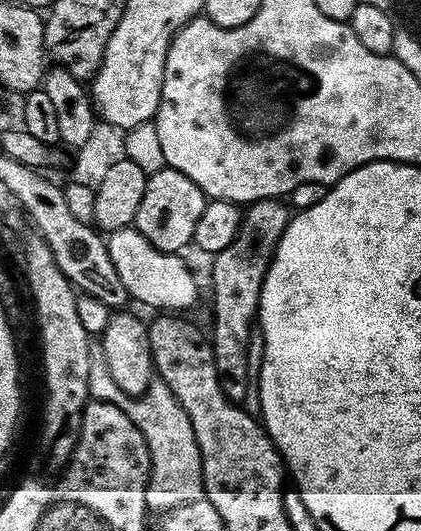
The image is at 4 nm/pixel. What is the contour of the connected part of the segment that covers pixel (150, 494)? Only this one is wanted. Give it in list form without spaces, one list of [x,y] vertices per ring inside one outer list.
[[[92,341],[88,394],[93,400],[120,407],[130,417],[130,421],[138,425],[152,462],[152,472],[148,474],[146,501],[153,512],[169,511],[178,505],[186,505],[190,501],[204,498],[202,461],[198,453],[198,441],[194,441],[194,429],[190,425],[190,417],[184,412],[182,405],[178,405],[178,401],[165,383],[153,381],[142,394],[135,397],[125,395],[122,389],[118,389],[118,385],[114,385],[114,377],[110,377],[110,369],[106,369],[106,357],[102,353],[102,345],[98,341]]]

